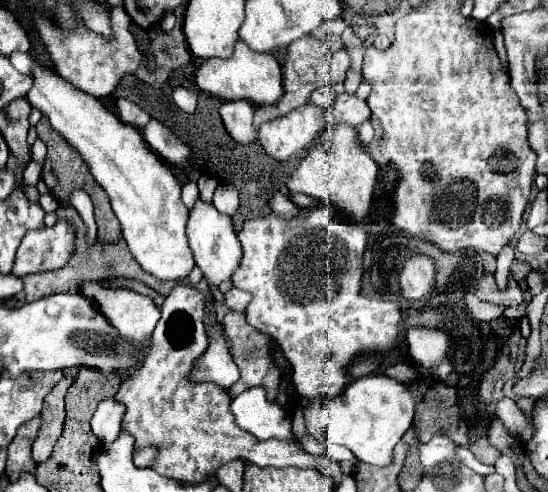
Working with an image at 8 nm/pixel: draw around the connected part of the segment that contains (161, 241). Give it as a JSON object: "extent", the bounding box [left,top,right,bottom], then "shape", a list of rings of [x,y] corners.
{"extent":[27,63,195,283],"shape":[[[35,63],[33,85],[35,87],[29,91],[27,99],[43,115],[47,115],[53,129],[57,129],[81,153],[81,157],[85,157],[87,165],[91,167],[93,177],[107,191],[115,217],[119,219],[123,237],[129,245],[129,251],[135,257],[135,261],[141,265],[141,269],[151,273],[159,281],[183,283],[187,279],[187,275],[191,273],[191,269],[195,267],[195,263],[193,263],[193,255],[191,255],[191,249],[189,249],[187,237],[185,237],[189,209],[181,201],[181,185],[175,179],[175,175],[171,173],[171,169],[155,153],[151,153],[147,149],[139,129],[121,123],[119,117],[115,113],[107,111],[95,97],[75,89],[69,81],[59,77],[53,69],[43,67],[41,63]]]}

